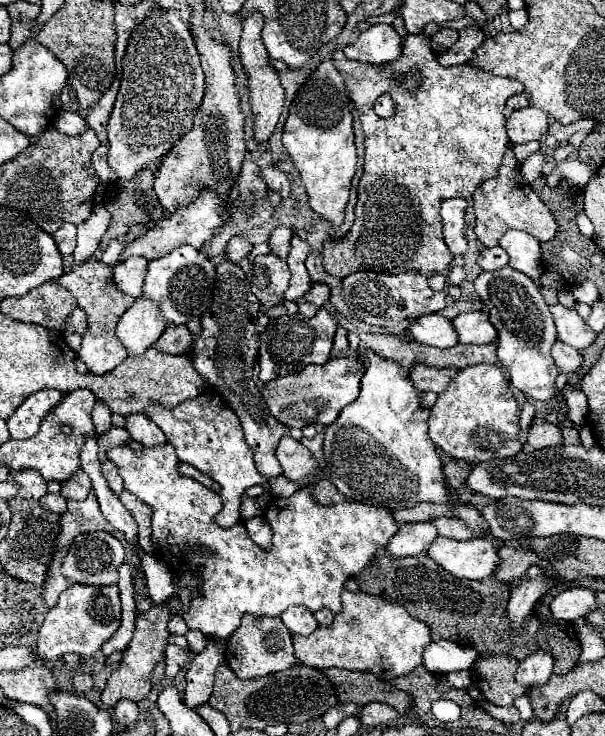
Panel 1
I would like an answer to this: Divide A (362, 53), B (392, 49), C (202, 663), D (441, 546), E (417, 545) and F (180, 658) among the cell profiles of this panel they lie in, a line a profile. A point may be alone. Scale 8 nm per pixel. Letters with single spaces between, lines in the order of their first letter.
A B
C
D
E
F

